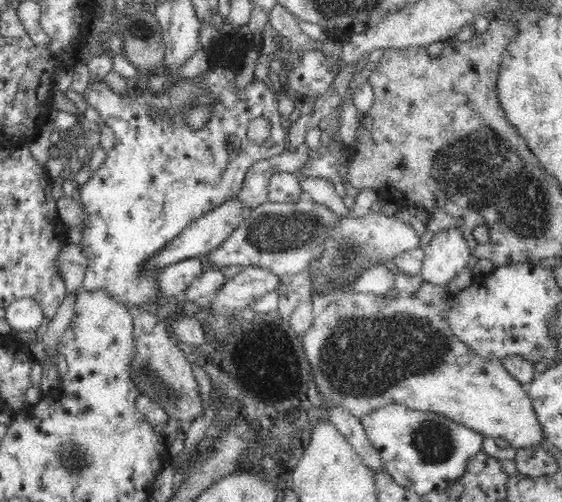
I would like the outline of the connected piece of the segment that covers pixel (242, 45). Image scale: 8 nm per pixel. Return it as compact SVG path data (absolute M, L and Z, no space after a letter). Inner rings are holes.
M231 35L230 38L220 37L219 40L213 45L213 47L207 51L208 52L208 61L209 61L209 70L201 75L196 76L195 78L180 78L174 79L171 81L164 92L160 94L152 94L145 95L145 93L141 93L141 95L137 95L137 97L131 97L130 92L125 95L119 95L114 93L111 88L106 84L103 80L96 84L89 84L86 91L79 97L77 97L82 105L85 107L91 107L99 112L99 115L105 122L108 127L111 127L114 131L114 135L116 137L115 144L112 149L106 151L106 157L99 169L95 172L90 173L90 179L84 185L77 187L76 196L80 198L80 202L82 203L83 209L86 211L88 221L84 228L81 230L81 234L83 234L83 239L80 242L80 247L82 251L87 256L88 266L87 271L84 277L84 282L82 287L87 291L95 291L95 290L103 290L103 292L107 292L113 300L117 300L121 302L123 305L129 306L139 306L141 303L147 303L147 301L153 301L153 303L158 303L158 295L160 294L160 289L156 287L156 279L154 277L162 270L162 269L153 269L151 271L151 275L146 275L146 271L144 271L144 263L156 252L163 247L167 247L167 243L171 243L183 229L187 226L190 226L191 223L195 221L198 217L203 216L210 211L213 211L215 207L219 207L220 204L225 203L225 201L229 201L229 199L234 199L236 195L239 193L239 190L242 188L242 183L244 182L247 170L253 165L256 161L262 159L269 159L278 155L281 155L286 149L284 139L287 139L287 123L281 116L279 112L278 105L278 95L272 89L272 86L265 84L265 82L255 81L248 83L245 85L245 89L243 91L239 91L237 89L237 85L235 81L237 81L237 75L235 71L233 71L233 61L235 58L233 57L244 57L245 53L247 53L249 42L243 40L238 40L236 35ZM206 94L211 94L215 101L213 101L213 105L207 105L207 109L211 110L210 119L202 129L195 130L191 129L191 127L187 126L187 121L185 121L185 113L189 113L189 111L193 111L192 105L190 102L197 100L198 98L203 98ZM156 110L167 110L168 114L162 119L153 118L153 113ZM257 118L268 119L271 122L271 133L267 140L263 141L263 143L257 144L249 139L247 135L247 131L249 129L249 123L253 121L253 119Z

